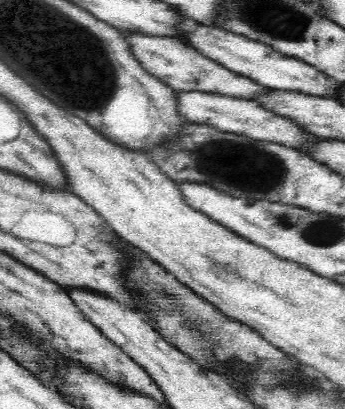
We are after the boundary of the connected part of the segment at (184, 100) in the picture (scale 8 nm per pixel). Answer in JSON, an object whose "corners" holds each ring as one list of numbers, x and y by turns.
{"corners":[[202,91,189,93,177,93,179,113,187,121,201,126,210,126,225,133,246,136,259,142,278,144,291,150,297,150,305,155,311,154,311,150,319,144,320,138,307,132,303,127,297,125,290,118,275,114,263,108,259,102,245,101,227,97,226,95,205,94]]}

